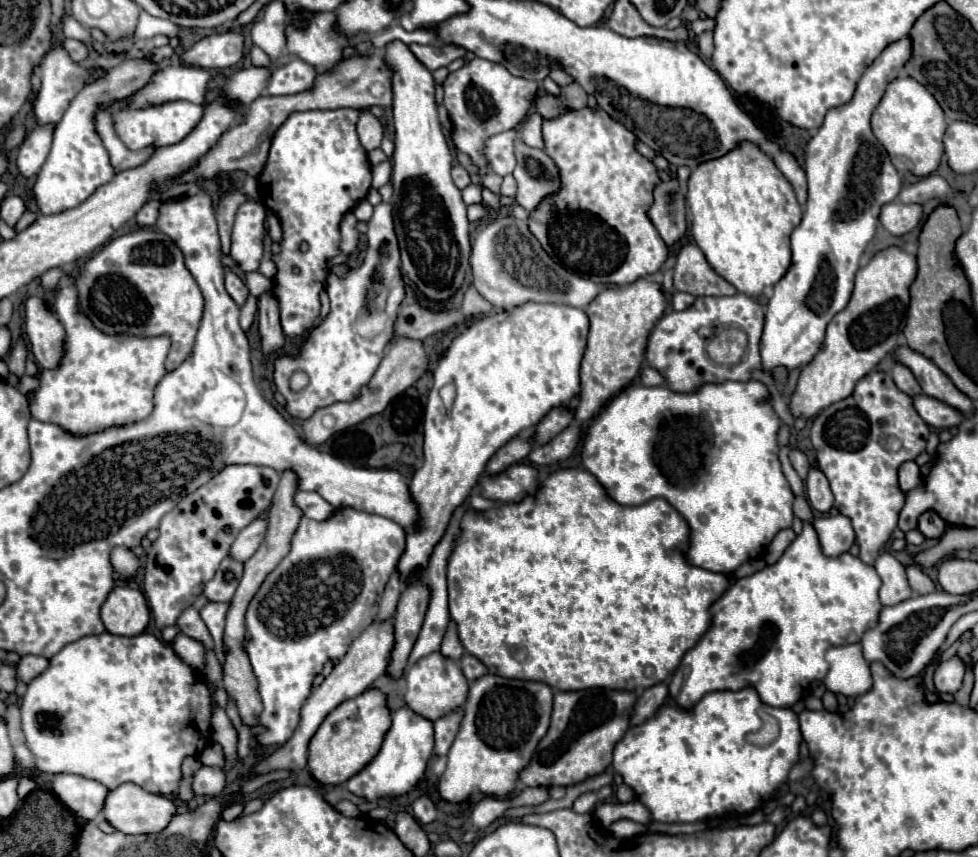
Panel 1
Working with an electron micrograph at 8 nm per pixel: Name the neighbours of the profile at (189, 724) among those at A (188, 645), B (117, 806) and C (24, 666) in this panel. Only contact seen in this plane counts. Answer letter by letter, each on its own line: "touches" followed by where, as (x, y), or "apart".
A: touches (185, 660)
B: touches (141, 788)
C: touches (39, 674)

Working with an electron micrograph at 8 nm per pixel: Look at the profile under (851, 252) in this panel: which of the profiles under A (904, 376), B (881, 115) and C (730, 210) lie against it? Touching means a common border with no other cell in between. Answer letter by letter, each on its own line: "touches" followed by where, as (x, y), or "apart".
A: apart
B: touches (875, 135)
C: touches (790, 247)

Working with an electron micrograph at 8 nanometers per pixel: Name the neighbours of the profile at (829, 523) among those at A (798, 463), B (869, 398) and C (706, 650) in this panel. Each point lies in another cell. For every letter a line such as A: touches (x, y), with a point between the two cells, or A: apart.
A: apart
B: touches (850, 524)
C: touches (821, 547)

